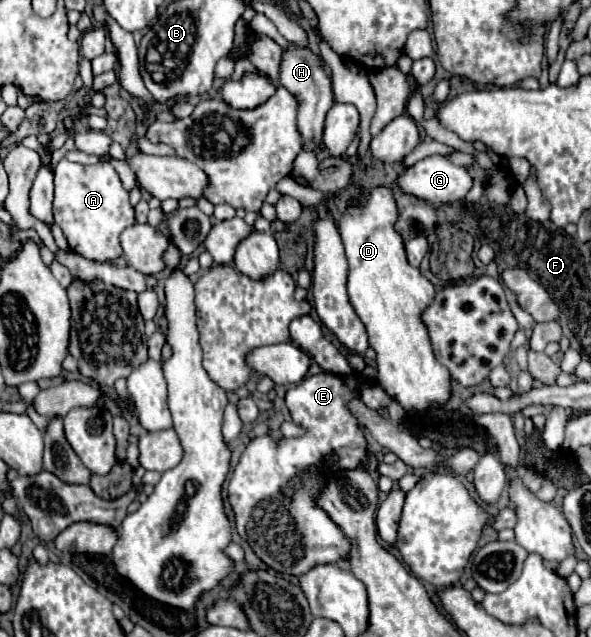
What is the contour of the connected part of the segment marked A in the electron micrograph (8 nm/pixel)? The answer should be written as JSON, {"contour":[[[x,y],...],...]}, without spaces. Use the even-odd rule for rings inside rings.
{"contour":[[[60,159],[54,167],[54,221],[64,231],[68,245],[86,259],[92,261],[108,261],[122,255],[122,247],[118,235],[136,223],[134,207],[130,205],[128,191],[124,189],[118,173],[110,163],[96,163],[96,165],[80,165],[68,159]]]}

